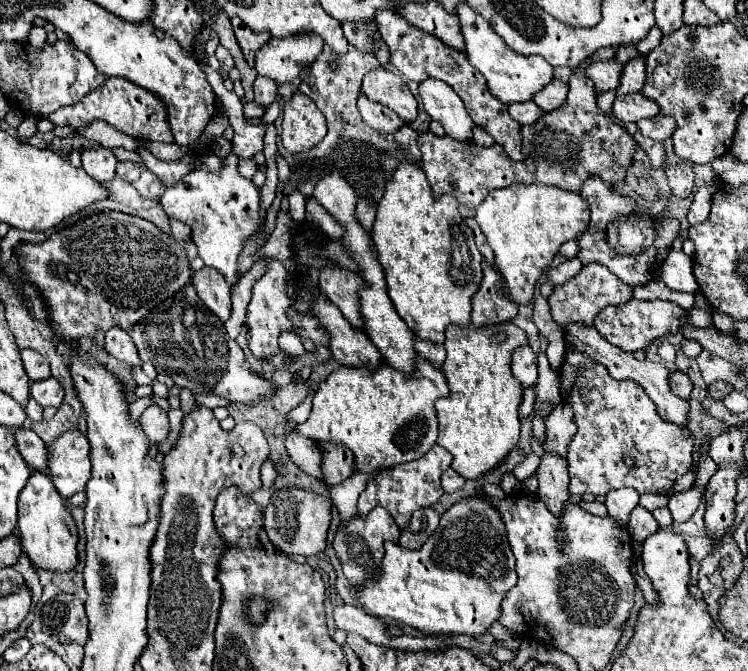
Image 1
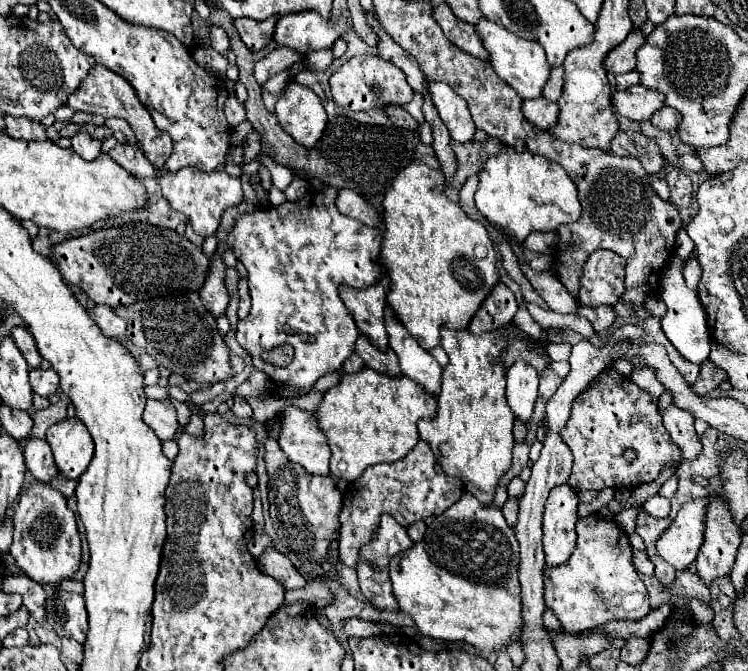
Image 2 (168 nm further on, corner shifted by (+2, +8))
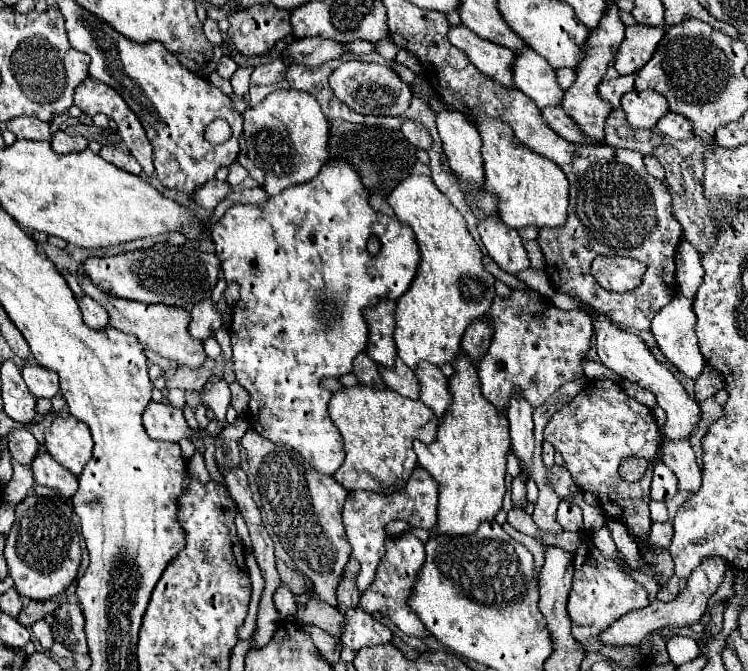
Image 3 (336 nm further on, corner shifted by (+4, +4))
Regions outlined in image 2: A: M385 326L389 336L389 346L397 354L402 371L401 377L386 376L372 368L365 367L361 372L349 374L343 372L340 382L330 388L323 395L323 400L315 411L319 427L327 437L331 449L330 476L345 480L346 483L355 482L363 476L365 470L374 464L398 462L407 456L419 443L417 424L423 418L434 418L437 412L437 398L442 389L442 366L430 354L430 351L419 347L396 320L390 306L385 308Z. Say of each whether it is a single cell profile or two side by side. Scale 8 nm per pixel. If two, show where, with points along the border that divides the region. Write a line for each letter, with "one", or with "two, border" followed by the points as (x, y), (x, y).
A: two, border (402, 375), (406, 375), (418, 383), (436, 398)

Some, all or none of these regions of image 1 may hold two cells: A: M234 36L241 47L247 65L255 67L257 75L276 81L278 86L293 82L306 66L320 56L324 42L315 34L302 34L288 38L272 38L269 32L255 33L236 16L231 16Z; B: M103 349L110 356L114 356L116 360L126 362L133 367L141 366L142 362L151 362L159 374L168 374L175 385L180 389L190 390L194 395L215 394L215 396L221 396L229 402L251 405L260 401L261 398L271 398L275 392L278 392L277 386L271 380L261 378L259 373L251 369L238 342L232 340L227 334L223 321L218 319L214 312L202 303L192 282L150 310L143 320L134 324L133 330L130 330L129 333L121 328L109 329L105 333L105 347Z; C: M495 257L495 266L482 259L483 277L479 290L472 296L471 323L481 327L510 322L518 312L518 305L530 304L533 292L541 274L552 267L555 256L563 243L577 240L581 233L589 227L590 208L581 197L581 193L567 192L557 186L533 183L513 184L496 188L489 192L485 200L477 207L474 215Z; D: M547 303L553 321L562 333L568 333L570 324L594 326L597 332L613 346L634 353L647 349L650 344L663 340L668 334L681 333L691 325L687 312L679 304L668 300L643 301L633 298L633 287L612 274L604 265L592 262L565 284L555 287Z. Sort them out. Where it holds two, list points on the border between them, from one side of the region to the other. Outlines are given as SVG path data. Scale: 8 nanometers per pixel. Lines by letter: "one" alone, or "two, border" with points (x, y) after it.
A: two, border (271, 37), (256, 52), (253, 59), (254, 66)
B: two, border (129, 333), (128, 336), (142, 361)
C: two, border (494, 266), (501, 276), (506, 293), (518, 304)
D: two, border (633, 298), (607, 305), (595, 317), (592, 322), (594, 325)

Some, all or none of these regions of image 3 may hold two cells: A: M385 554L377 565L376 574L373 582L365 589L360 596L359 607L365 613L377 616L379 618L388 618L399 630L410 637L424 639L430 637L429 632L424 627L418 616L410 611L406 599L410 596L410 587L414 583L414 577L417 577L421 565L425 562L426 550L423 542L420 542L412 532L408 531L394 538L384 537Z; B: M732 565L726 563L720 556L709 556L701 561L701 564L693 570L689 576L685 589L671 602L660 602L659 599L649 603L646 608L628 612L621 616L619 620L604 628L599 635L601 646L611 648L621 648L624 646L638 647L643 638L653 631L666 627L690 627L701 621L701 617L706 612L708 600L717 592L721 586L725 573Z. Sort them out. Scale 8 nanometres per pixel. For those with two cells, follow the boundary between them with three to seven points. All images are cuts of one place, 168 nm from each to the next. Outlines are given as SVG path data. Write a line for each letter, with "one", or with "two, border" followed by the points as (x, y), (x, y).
A: one
B: one

